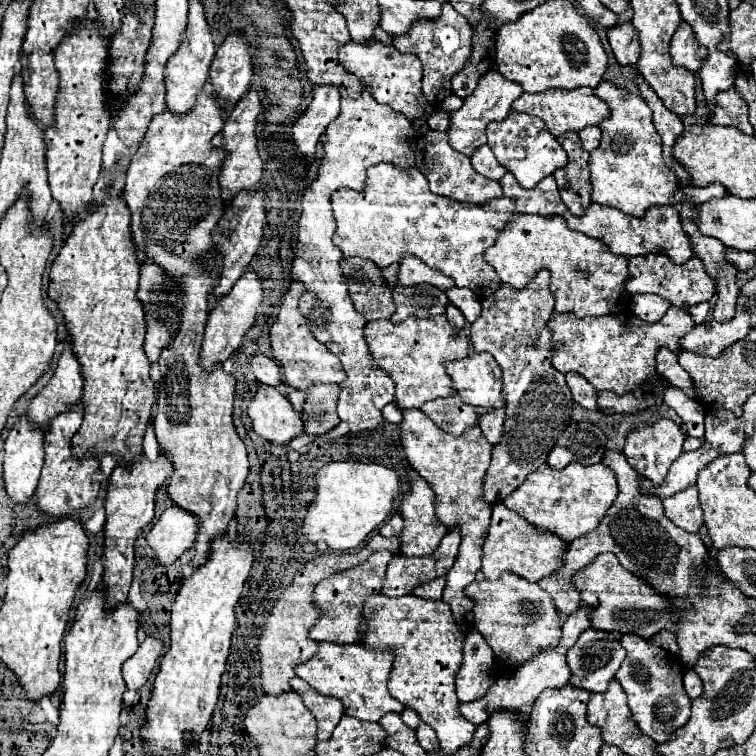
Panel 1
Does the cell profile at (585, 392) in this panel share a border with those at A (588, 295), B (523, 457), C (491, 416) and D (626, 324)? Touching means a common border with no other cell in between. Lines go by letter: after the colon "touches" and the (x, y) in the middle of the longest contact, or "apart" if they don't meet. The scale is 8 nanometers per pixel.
A: apart
B: touches (568, 388)
C: apart
D: touches (583, 377)

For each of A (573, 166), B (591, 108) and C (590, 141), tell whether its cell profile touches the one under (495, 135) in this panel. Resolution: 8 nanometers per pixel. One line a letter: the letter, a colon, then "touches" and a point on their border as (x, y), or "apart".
A: touches (565, 153)
B: touches (539, 119)
C: apart

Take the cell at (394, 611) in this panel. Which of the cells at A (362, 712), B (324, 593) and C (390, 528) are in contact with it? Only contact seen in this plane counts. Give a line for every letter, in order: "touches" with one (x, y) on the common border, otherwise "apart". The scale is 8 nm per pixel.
A: touches (389, 672)
B: touches (361, 613)
C: apart

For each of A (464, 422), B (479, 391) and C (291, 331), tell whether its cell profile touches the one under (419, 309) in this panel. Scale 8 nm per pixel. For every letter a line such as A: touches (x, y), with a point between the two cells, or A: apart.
A: apart
B: apart
C: apart

